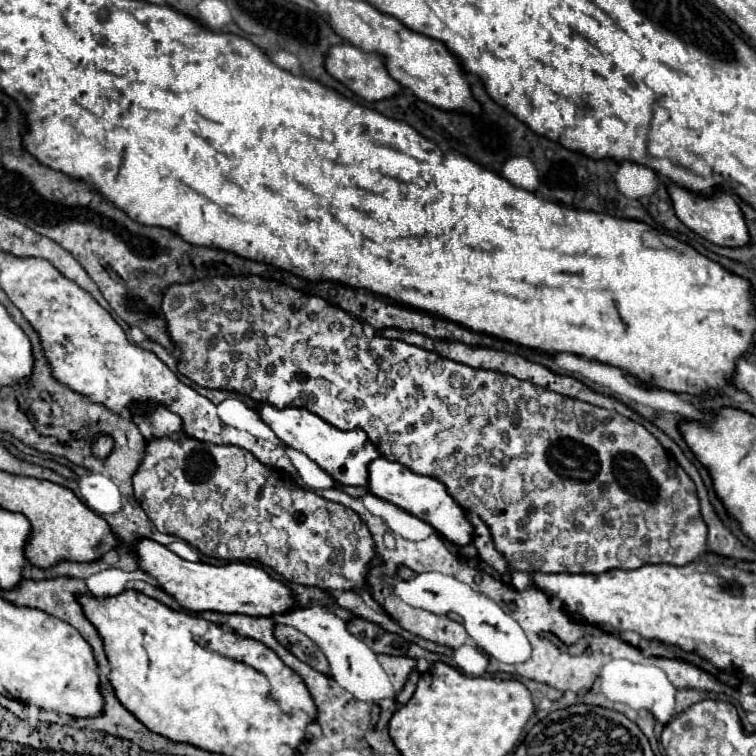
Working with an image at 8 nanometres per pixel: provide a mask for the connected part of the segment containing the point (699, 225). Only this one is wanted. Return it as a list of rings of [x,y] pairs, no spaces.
[[[669,184],[669,194],[673,200],[677,218],[687,228],[691,228],[695,234],[699,234],[701,238],[705,238],[717,246],[729,246],[729,248],[741,248],[743,244],[747,244],[747,240],[751,240],[751,236],[747,236],[747,222],[743,220],[739,200],[731,192],[719,190],[711,198],[703,198],[699,194],[693,194],[693,192],[681,188],[681,186]]]

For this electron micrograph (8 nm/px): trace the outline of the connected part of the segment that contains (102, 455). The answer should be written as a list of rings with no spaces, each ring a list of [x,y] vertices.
[[[97,434],[97,438],[91,442],[91,452],[93,452],[93,456],[95,458],[99,458],[99,460],[105,460],[109,454],[111,454],[111,450],[115,448],[115,440],[113,440],[113,436],[111,434]]]

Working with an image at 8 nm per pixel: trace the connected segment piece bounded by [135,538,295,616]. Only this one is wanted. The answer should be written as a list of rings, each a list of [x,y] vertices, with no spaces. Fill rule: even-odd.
[[[143,538],[135,542],[135,554],[139,570],[157,580],[159,588],[177,600],[181,608],[203,612],[215,610],[225,614],[249,614],[249,616],[275,616],[293,608],[295,600],[289,586],[273,580],[263,568],[247,562],[227,562],[227,564],[207,564],[189,562],[179,558],[167,546]]]

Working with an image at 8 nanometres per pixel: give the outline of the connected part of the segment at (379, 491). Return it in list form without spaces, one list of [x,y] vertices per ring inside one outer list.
[[[381,456],[369,464],[369,492],[407,510],[409,514],[421,518],[423,522],[431,524],[445,540],[449,540],[453,544],[467,546],[471,542],[473,524],[469,522],[465,510],[459,508],[459,504],[455,504],[455,500],[451,500],[447,488],[443,488],[443,484],[439,484],[439,480],[435,480],[431,476],[419,476],[419,474],[411,472],[407,466],[403,466],[399,462],[391,462]]]

